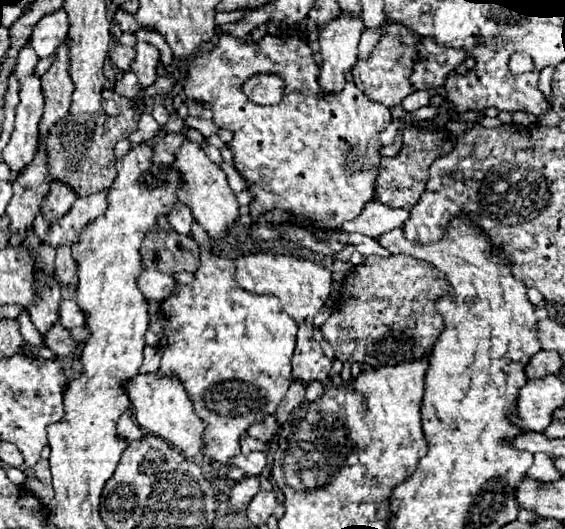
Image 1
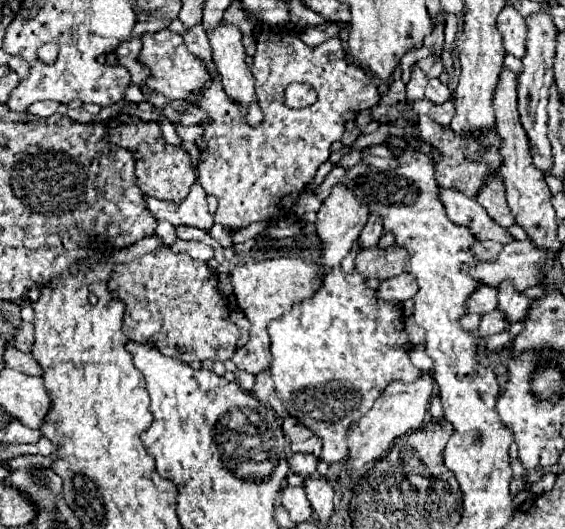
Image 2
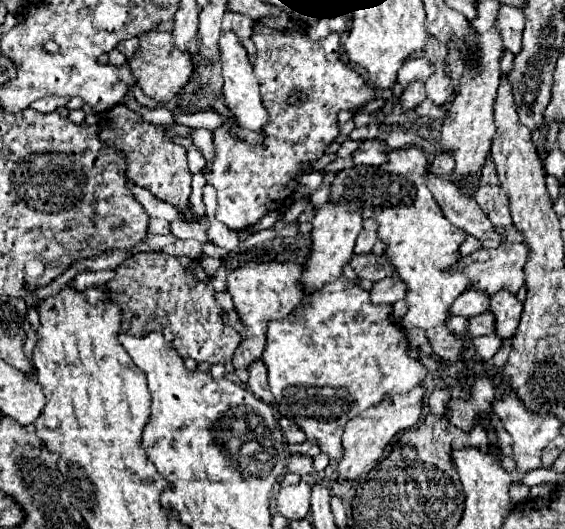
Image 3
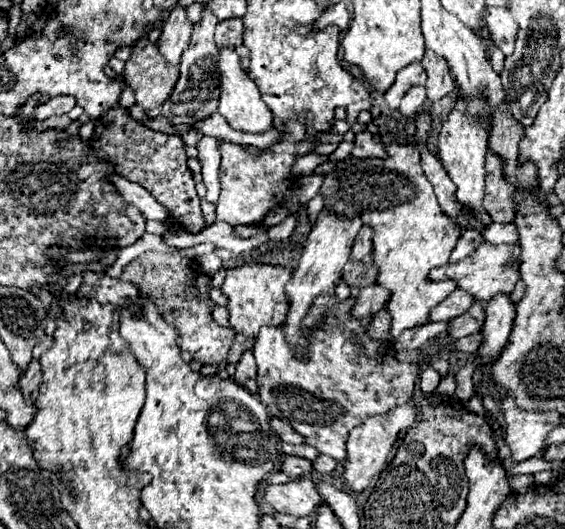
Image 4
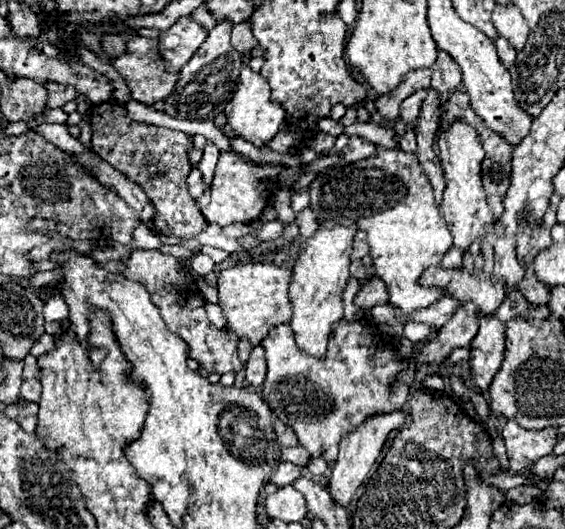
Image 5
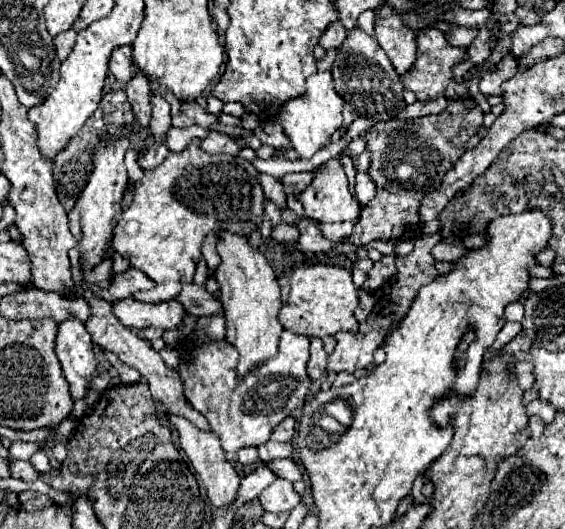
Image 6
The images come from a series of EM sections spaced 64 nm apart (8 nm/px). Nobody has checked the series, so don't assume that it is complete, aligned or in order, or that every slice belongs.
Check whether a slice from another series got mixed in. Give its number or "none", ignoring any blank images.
none

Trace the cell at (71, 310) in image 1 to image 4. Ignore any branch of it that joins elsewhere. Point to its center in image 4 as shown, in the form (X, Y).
(456, 304)

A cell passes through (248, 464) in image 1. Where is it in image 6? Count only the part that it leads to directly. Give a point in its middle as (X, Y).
(286, 469)

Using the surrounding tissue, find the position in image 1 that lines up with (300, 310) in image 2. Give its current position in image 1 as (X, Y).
(268, 307)

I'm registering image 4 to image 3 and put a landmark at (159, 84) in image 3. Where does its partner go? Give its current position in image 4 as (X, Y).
(157, 91)

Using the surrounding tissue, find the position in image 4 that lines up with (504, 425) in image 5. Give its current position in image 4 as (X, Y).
(507, 412)

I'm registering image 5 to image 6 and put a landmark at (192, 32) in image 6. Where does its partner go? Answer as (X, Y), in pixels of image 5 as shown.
(378, 28)

